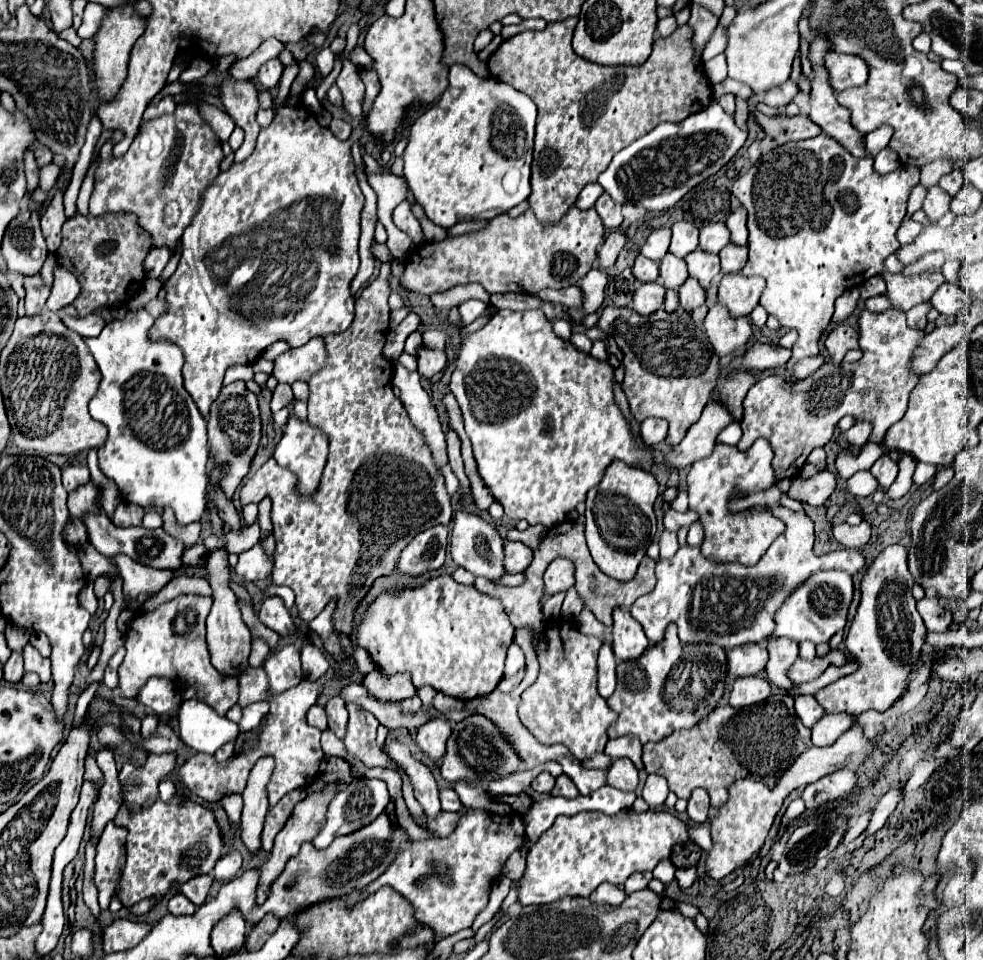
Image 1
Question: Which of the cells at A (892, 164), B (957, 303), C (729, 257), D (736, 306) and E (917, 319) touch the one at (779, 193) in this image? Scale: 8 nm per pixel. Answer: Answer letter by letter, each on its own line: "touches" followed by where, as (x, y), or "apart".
A: touches (882, 173)
B: touches (936, 289)
C: touches (745, 258)
D: touches (758, 276)
E: touches (917, 304)

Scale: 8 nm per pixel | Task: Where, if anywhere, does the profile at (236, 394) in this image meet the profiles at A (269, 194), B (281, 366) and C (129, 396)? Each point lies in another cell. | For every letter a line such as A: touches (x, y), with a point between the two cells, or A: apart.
A: touches (212, 402)
B: apart
C: touches (207, 442)

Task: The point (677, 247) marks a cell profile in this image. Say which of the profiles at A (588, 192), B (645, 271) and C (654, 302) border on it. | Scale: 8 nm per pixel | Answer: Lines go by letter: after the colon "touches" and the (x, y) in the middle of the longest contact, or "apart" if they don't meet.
A: apart
B: apart
C: apart

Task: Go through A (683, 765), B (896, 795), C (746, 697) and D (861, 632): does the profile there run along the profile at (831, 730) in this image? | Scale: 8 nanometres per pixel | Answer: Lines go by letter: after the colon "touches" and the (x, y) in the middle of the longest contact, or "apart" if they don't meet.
A: touches (810, 736)
B: apart
C: apart
D: touches (841, 712)

